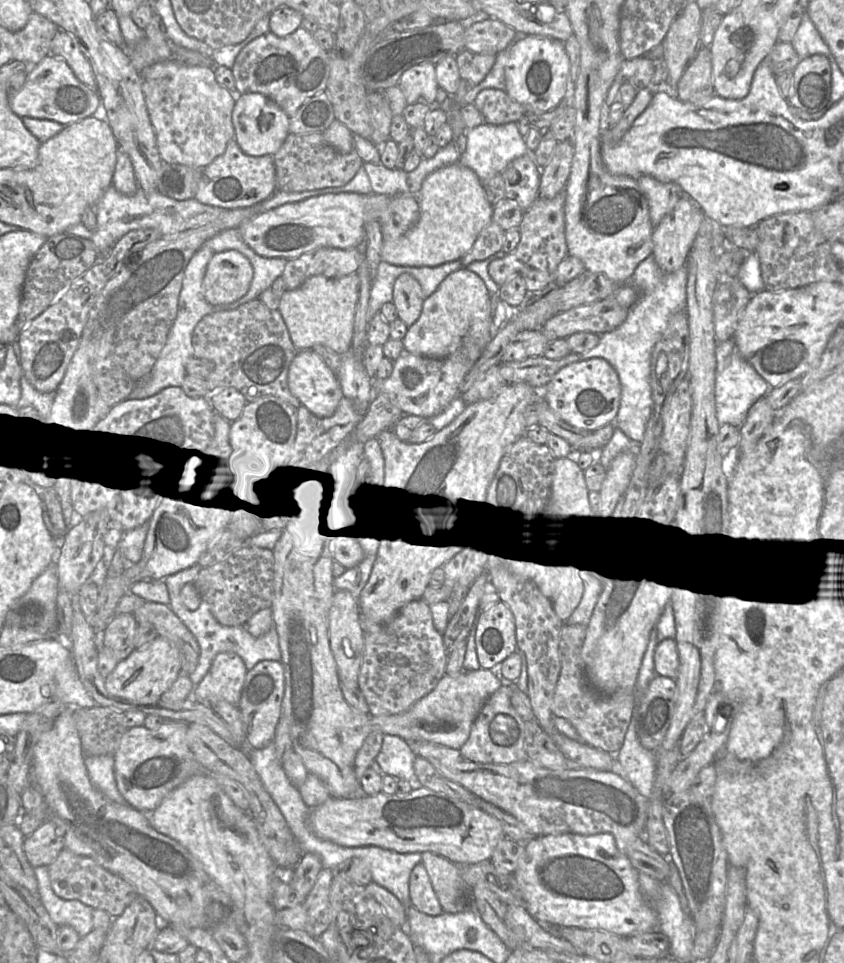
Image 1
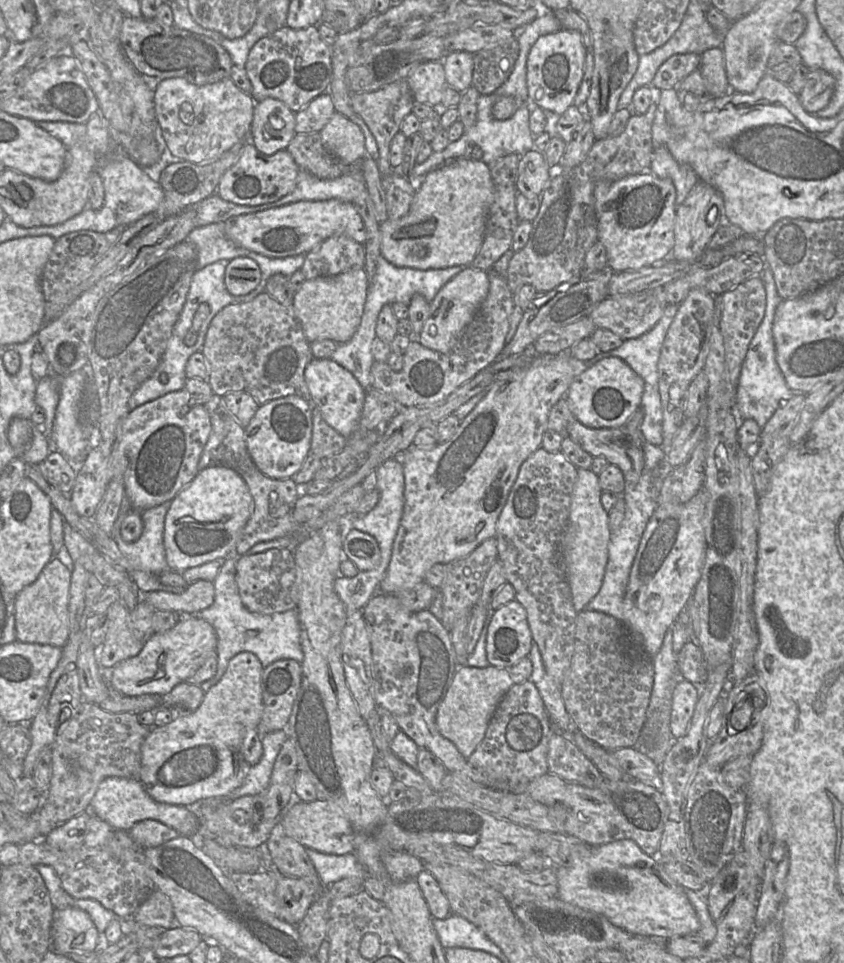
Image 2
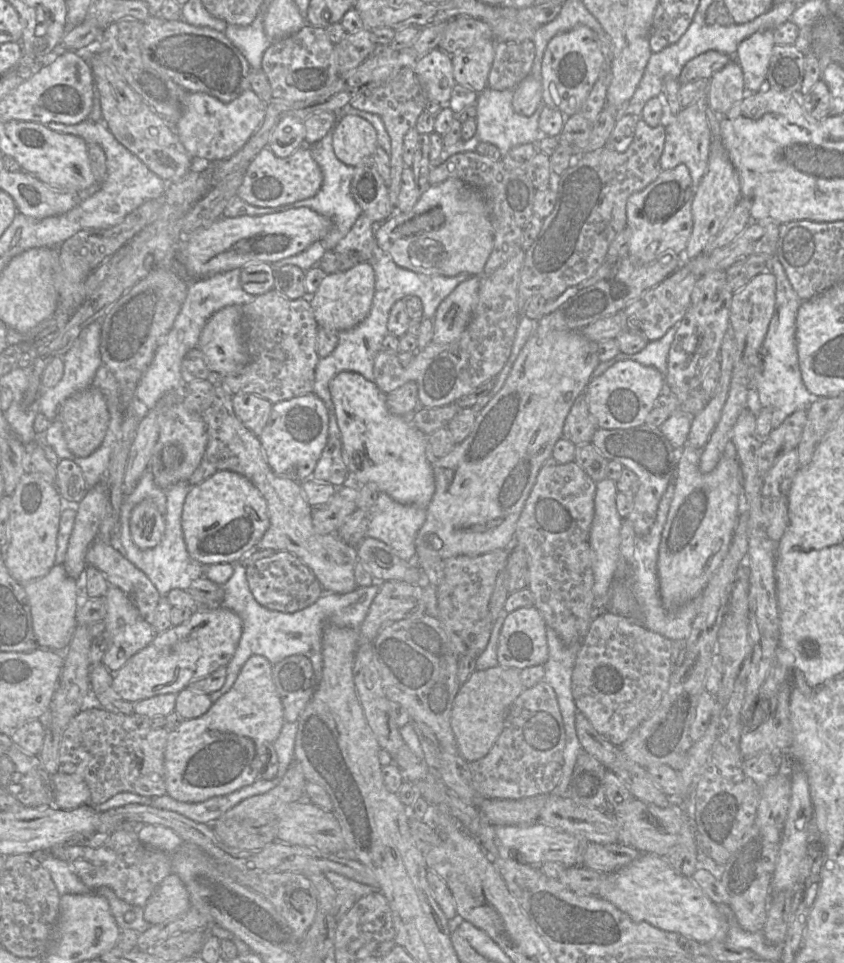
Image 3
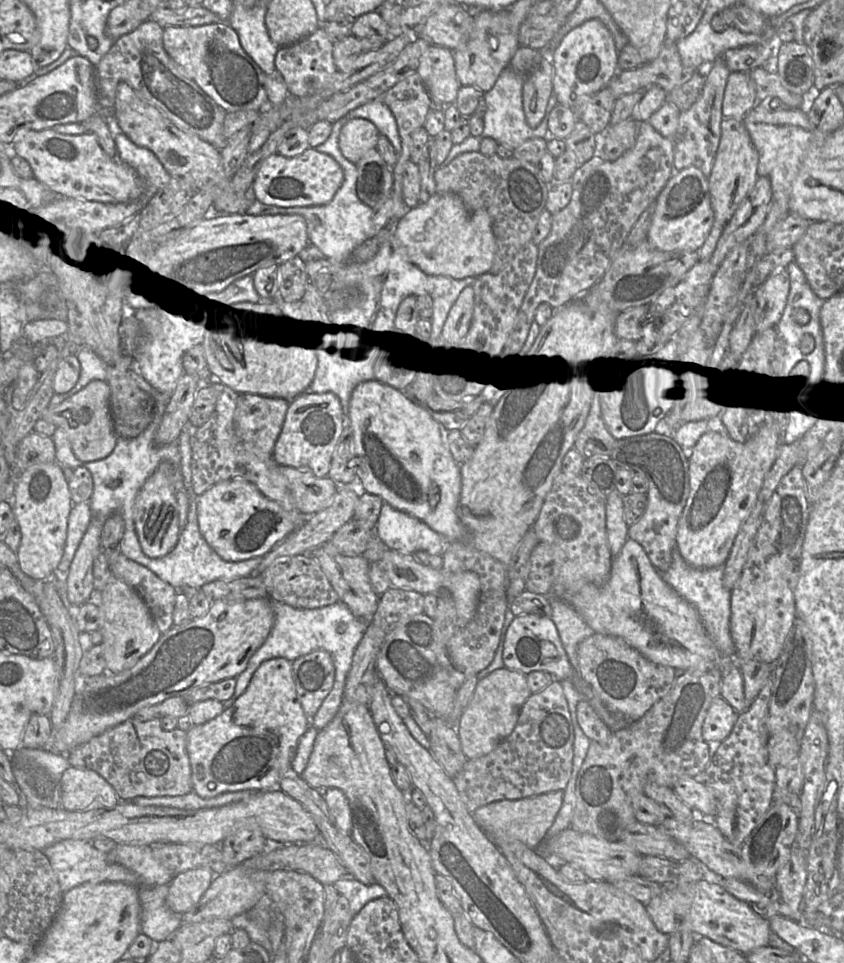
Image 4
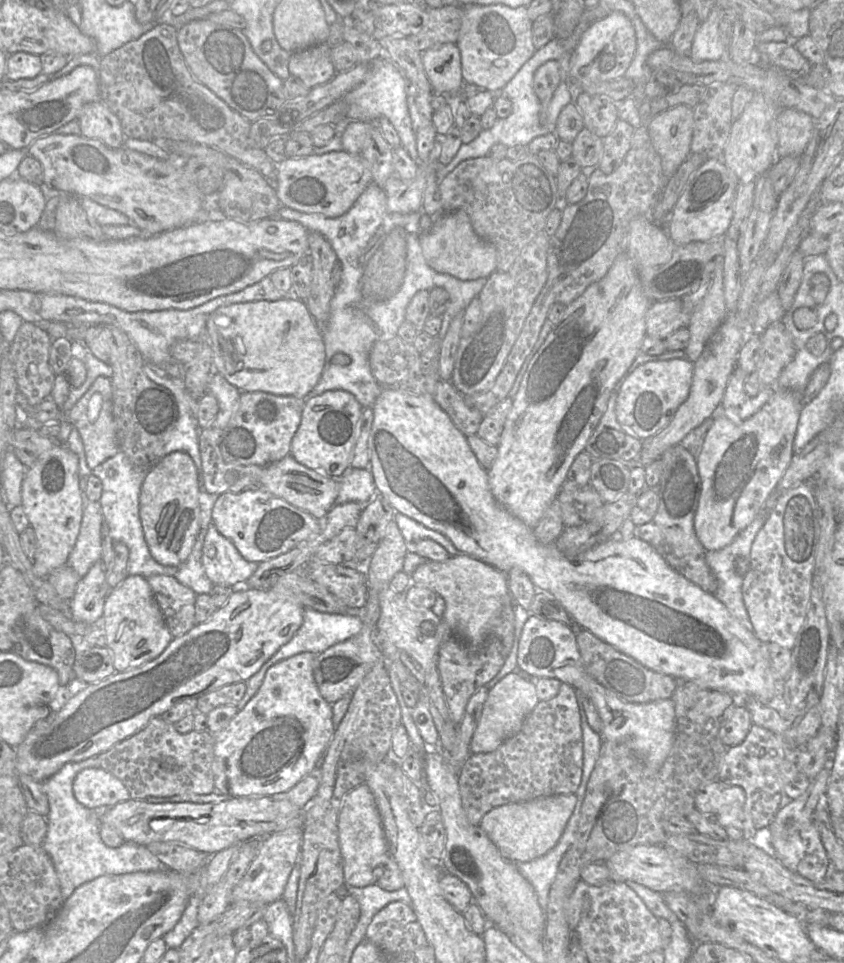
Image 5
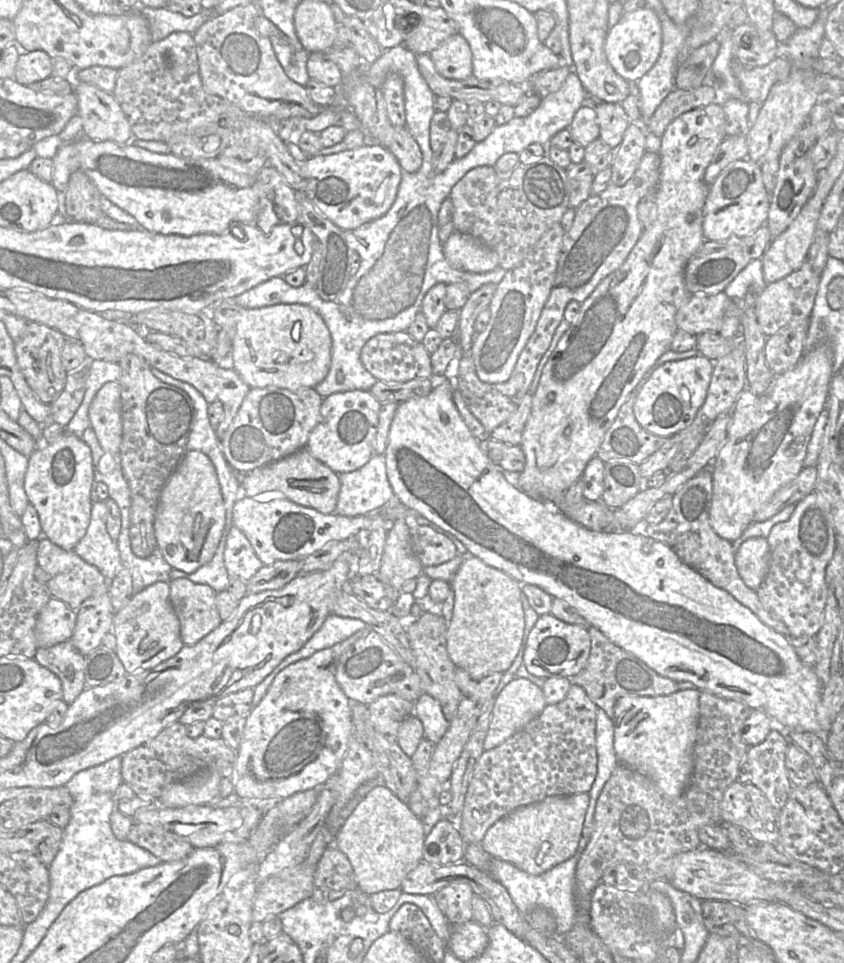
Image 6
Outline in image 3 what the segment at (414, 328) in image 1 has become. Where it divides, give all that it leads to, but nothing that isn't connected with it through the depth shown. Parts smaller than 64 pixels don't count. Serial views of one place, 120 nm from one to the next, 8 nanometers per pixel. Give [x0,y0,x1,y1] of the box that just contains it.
[432,276,480,344]

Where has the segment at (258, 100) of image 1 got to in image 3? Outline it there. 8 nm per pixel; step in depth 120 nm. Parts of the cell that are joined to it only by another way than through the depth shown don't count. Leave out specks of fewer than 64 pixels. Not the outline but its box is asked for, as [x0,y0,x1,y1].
[267,115,306,158]

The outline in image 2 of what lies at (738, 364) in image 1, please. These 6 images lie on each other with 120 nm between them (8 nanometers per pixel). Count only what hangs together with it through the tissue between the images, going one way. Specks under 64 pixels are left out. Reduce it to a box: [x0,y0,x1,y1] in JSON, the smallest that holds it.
[735,267,796,427]

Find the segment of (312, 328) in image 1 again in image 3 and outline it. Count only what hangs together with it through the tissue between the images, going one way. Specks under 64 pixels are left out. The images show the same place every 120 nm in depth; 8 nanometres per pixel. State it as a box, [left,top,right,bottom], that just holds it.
[310,262,375,332]

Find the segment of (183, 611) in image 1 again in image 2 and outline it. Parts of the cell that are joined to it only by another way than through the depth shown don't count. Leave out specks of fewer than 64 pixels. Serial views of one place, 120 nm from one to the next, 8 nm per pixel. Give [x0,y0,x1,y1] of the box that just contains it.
[182,554,304,693]

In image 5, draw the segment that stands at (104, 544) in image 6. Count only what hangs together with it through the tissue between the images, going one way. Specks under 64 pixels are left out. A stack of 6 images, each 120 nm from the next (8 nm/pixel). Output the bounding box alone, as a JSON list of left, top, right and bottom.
[66,493,103,577]

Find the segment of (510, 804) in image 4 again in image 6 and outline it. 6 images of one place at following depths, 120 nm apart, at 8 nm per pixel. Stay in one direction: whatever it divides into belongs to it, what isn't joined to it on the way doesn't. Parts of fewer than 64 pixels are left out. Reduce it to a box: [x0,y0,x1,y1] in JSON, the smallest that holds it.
[481,792,589,874]

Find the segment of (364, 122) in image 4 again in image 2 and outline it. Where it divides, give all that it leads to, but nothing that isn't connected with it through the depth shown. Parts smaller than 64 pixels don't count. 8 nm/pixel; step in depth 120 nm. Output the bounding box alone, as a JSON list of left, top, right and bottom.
[319,112,366,164]

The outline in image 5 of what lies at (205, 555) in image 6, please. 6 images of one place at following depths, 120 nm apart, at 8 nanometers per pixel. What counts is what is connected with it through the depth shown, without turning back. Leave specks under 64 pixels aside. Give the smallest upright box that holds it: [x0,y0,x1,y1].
[139,452,201,567]

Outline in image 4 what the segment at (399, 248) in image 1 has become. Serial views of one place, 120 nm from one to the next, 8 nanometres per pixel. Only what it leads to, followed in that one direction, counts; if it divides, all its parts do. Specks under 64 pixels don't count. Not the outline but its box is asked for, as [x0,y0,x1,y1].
[395,192,496,277]

